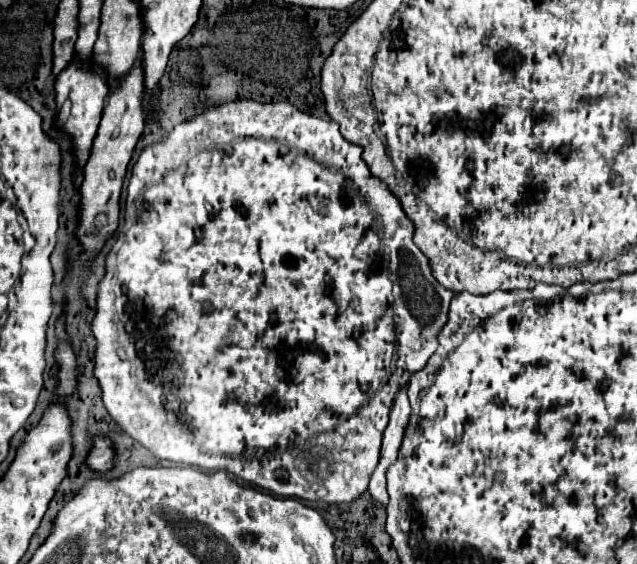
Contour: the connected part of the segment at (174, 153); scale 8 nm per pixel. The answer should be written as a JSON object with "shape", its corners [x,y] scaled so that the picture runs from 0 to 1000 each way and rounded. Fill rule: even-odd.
{"shape":[[[370,177],[370,181],[358,181],[358,184],[345,184],[345,188],[330,188],[330,191],[323,191],[323,195],[317,195],[317,202],[308,202],[308,206],[305,206],[305,209],[298,209],[298,213],[292,213],[292,216],[286,216],[286,220],[276,220],[276,223],[273,223],[273,227],[270,227],[270,230],[267,230],[267,234],[264,234],[264,238],[261,238],[261,241],[257,241],[257,245],[254,245],[254,248],[251,248],[251,252],[242,252],[242,255],[232,255],[232,259],[229,259],[229,262],[226,262],[226,266],[223,266],[223,273],[220,273],[220,280],[217,280],[217,284],[214,284],[214,291],[210,291],[210,298],[207,298],[207,316],[204,316],[204,326],[201,326],[201,351],[198,351],[198,376],[195,376],[195,401],[192,401],[192,404],[188,404],[188,408],[185,408],[185,418],[182,418],[182,429],[179,429],[179,440],[176,440],[176,443],[173,443],[173,450],[170,450],[170,454],[166,454],[166,486],[163,486],[163,493],[160,493],[160,496],[157,496],[157,504],[154,504],[154,521],[151,521],[151,557],[148,557],[148,567],[144,567],[144,589],[148,589],[148,599],[151,599],[151,649],[148,649],[148,667],[151,667],[151,674],[154,674],[154,681],[157,681],[157,691],[160,691],[160,709],[163,709],[163,720],[166,720],[166,727],[170,727],[170,734],[173,734],[173,738],[176,738],[176,745],[179,745],[179,748],[182,748],[182,752],[185,752],[185,755],[188,755],[188,762],[192,762],[192,766],[198,766],[198,770],[204,770],[204,777],[210,777],[210,780],[214,780],[214,784],[220,784],[220,787],[223,787],[223,791],[226,791],[226,794],[229,794],[229,798],[235,798],[235,801],[239,801],[239,805],[242,805],[242,809],[245,809],[245,812],[251,812],[251,816],[267,816],[267,819],[279,819],[279,823],[295,823],[295,826],[314,826],[314,830],[317,830],[317,833],[327,833],[327,837],[339,837],[339,833],[355,833],[355,837],[358,837],[358,840],[364,840],[364,844],[370,844],[370,848],[374,848],[374,851],[380,851],[380,855],[386,855],[386,858],[389,858],[389,862],[402,862],[402,865],[408,865],[408,869],[414,869],[414,872],[424,872],[424,876],[433,876],[433,879],[446,879],[446,883],[474,883],[474,887],[496,887],[496,890],[499,890],[499,887],[505,887],[505,890],[512,890],[512,894],[549,894],[549,890],[556,890],[556,887],[562,887],[562,883],[565,883],[565,879],[568,879],[568,876],[571,876],[571,872],[575,872],[575,869],[578,869],[578,855],[581,855],[581,840],[587,840],[587,826],[593,826],[593,809],[597,809],[597,791],[600,791],[600,770],[603,770],[603,759],[606,759],[606,748],[609,748],[609,738],[612,738],[612,720],[615,720],[615,713],[619,713],[619,699],[625,699],[625,691],[631,691],[631,684],[641,684],[641,677],[644,677],[644,670],[647,670],[647,663],[653,663],[653,660],[656,660],[656,656],[662,656],[662,652],[666,652],[666,649],[669,649],[669,642],[672,642],[672,635],[675,635],[675,631],[678,631],[678,628],[681,628],[681,624],[684,624],[684,617],[688,617],[688,592],[691,592],[691,585],[694,585],[694,578],[697,578],[697,571],[700,571],[700,564],[703,564],[703,550],[706,550],[706,535],[710,535],[710,528],[713,528],[713,521],[710,521],[710,518],[706,518],[706,514],[700,514],[700,511],[697,511],[697,507],[694,507],[694,504],[691,504],[691,500],[688,500],[688,496],[681,496],[681,489],[678,489],[678,479],[675,479],[675,465],[672,465],[672,457],[669,457],[669,454],[666,454],[666,450],[662,450],[662,447],[659,447],[659,440],[656,440],[656,436],[647,436],[647,433],[650,433],[650,429],[647,429],[647,418],[650,418],[650,397],[647,397],[647,390],[644,390],[644,387],[641,387],[641,383],[637,383],[637,379],[634,379],[634,372],[631,372],[631,365],[628,365],[628,358],[625,358],[625,351],[622,351],[622,348],[619,348],[619,344],[615,344],[615,340],[612,340],[612,337],[609,337],[609,330],[606,330],[606,323],[600,323],[600,319],[597,319],[597,316],[590,316],[590,312],[584,312],[584,305],[581,305],[581,301],[578,301],[578,294],[575,294],[575,287],[571,287],[571,284],[568,284],[568,262],[565,262],[565,259],[559,259],[559,255],[549,255],[549,252],[546,252],[546,248],[540,248],[540,245],[537,245],[537,238],[534,238],[534,230],[531,230],[531,220],[527,220],[527,216],[521,216],[521,213],[515,213],[515,216],[512,216],[512,213],[505,213],[505,209],[496,209],[496,206],[487,206],[487,202],[477,202],[477,199],[474,199],[474,195],[468,195],[468,191],[462,191],[462,195],[458,195],[458,191],[462,191],[462,188],[458,188],[458,184],[452,184],[452,181],[433,181],[433,184],[405,184],[405,181],[402,181],[402,177]],[[474,270],[493,270],[493,277],[512,277],[512,294],[505,294],[505,291],[502,291],[502,287],[493,287],[493,280],[487,280],[487,273],[474,273]],[[568,344],[587,344],[587,365],[584,365],[584,358],[581,358],[581,355],[578,355],[578,348],[575,348],[575,351],[568,351]],[[587,379],[590,379],[590,390],[593,390],[593,397],[597,397],[597,404],[600,404],[600,422],[593,422],[593,408],[587,408]],[[619,426],[622,426],[622,433],[641,433],[641,436],[637,436],[637,440],[644,440],[644,447],[641,447],[641,450],[606,450],[606,440],[609,440],[609,443],[612,443],[612,440],[615,440],[615,436],[619,436]],[[600,443],[603,443],[603,450],[606,450],[606,454],[612,454],[612,465],[615,465],[615,468],[612,468],[612,493],[615,493],[615,500],[619,500],[619,514],[615,514],[615,500],[612,500],[612,493],[609,493],[609,486],[606,486],[606,465],[600,465]],[[179,496],[182,496],[182,500],[185,500],[185,507],[188,507],[188,514],[182,514],[182,511],[185,511],[185,507],[176,507],[176,500],[179,500]],[[612,514],[615,514],[615,521],[619,521],[619,539],[615,539],[615,546],[619,546],[619,550],[612,550]]]}

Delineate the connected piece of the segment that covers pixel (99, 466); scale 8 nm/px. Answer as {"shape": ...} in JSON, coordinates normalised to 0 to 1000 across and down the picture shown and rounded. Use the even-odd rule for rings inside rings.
{"shape":[[[151,773],[148,784],[144,784],[144,801],[138,809],[138,823],[141,830],[148,833],[170,833],[173,823],[176,823],[176,787],[170,777],[160,777],[160,773]]]}

